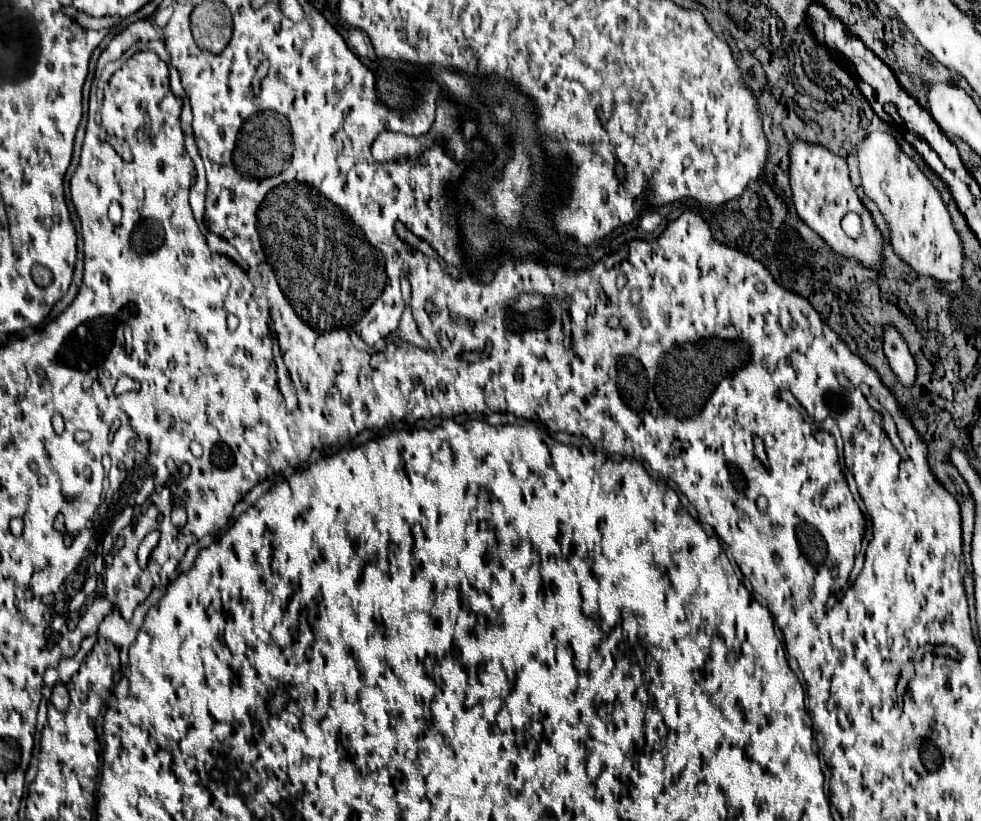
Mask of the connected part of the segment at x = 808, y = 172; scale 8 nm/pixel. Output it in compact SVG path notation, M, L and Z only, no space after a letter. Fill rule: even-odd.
M795 139L789 145L789 185L793 191L793 203L797 209L797 215L815 231L819 233L827 245L845 255L853 257L865 267L873 267L879 271L879 259L881 259L881 235L873 225L873 219L869 211L861 205L851 181L849 181L849 167L843 157L831 153L823 145L815 145L803 139ZM847 213L859 215L859 229L861 233L857 237L849 237L841 221Z

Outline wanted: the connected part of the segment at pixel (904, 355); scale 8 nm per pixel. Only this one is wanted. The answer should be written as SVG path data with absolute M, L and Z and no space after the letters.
M893 325L883 327L883 349L899 381L905 387L913 385L915 383L915 361L913 361L913 355L909 353L905 339Z

